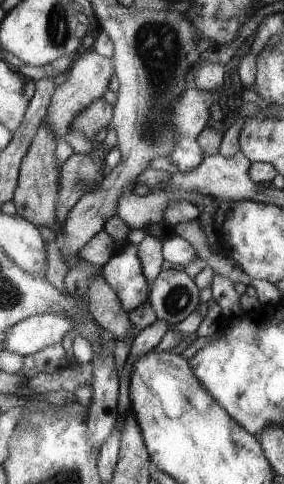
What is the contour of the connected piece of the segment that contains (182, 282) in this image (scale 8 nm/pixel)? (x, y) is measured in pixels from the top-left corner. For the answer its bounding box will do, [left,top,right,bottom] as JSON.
[148,268,199,325]

